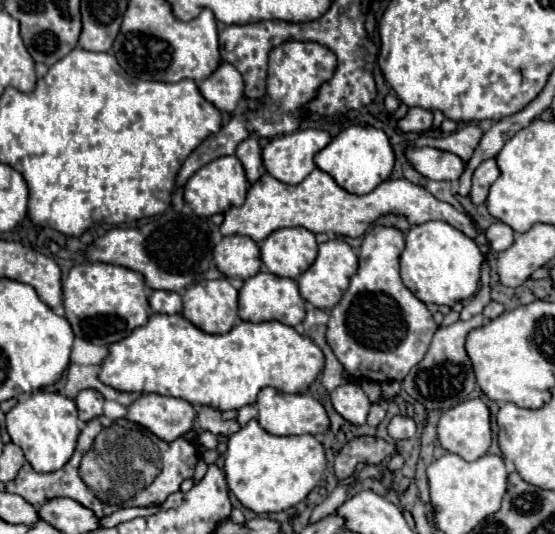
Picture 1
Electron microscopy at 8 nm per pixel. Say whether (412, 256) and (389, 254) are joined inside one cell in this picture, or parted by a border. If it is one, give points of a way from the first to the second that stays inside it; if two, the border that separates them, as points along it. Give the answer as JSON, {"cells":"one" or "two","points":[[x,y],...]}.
{"cells":"two","points":[[405,235],[406,247],[400,256],[402,282],[416,298],[419,298],[427,305]]}

